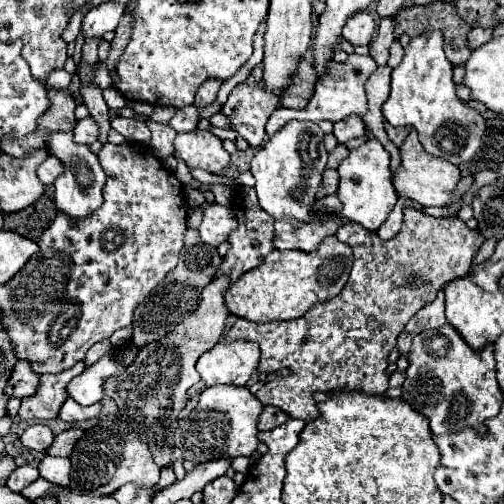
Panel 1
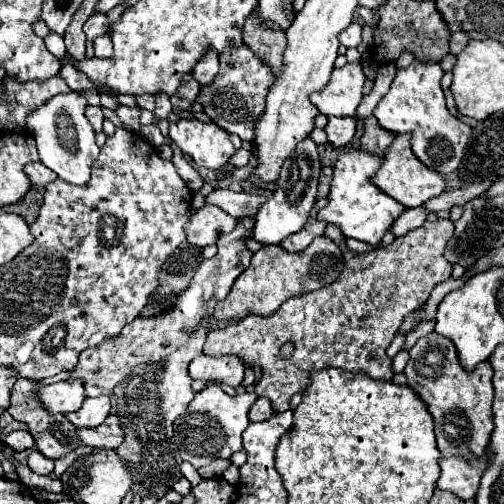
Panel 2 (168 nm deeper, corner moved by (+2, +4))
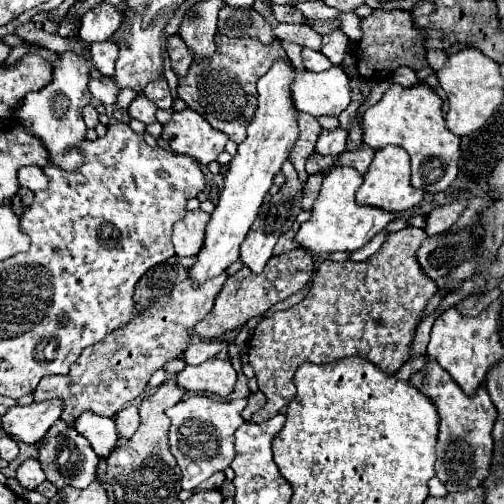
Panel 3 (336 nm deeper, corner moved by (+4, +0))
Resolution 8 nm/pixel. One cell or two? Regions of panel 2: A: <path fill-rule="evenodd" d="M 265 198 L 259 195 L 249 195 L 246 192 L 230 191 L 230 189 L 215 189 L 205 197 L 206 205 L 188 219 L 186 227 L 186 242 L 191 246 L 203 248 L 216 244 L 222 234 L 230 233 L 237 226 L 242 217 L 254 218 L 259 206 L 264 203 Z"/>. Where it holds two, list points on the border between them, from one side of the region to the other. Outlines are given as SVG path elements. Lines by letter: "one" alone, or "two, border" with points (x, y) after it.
A: two, border (206, 204), (212, 203), (220, 206), (237, 220)

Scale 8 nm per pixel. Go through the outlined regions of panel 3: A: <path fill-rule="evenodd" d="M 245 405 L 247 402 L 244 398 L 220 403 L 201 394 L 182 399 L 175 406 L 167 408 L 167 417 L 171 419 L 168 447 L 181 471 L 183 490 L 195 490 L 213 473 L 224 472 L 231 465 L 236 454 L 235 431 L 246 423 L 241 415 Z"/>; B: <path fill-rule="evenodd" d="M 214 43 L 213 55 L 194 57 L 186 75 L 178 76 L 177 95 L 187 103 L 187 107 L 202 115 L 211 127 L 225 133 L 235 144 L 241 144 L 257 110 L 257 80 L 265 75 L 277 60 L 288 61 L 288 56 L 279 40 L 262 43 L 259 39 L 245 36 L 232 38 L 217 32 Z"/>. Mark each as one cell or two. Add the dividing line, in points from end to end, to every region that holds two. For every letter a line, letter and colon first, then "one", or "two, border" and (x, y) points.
A: one
B: one

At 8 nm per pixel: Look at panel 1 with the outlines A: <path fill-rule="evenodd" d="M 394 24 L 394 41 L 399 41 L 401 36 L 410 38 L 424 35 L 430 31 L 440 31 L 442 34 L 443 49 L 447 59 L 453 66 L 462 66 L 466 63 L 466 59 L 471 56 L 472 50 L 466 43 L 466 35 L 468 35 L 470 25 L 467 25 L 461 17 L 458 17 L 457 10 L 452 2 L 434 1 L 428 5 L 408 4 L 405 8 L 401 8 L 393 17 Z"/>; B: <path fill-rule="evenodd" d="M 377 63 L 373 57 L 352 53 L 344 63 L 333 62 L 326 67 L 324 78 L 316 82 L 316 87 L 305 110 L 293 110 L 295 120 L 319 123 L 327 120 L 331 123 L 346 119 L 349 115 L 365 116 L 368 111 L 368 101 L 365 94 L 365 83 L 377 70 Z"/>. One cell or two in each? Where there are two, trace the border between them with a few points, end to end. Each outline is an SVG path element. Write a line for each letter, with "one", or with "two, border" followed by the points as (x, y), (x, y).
A: one
B: one

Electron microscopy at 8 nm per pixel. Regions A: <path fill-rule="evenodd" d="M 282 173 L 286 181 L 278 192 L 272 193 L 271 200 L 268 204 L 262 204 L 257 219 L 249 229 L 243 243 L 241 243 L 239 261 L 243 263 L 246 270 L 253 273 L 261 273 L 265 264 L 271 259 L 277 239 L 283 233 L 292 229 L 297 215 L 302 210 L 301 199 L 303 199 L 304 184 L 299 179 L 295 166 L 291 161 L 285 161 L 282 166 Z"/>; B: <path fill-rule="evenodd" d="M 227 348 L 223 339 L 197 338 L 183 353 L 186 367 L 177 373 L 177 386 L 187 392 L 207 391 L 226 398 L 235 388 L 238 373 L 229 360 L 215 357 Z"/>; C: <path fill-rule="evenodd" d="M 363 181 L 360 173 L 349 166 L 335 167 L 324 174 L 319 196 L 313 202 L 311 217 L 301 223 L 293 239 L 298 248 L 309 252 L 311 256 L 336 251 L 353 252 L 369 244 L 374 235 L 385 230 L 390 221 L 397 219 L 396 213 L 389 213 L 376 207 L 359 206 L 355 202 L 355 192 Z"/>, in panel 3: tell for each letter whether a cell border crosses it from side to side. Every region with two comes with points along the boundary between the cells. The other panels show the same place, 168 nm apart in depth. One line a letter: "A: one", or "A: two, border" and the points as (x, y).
A: one
B: two, border (214, 358), (208, 358), (198, 364), (186, 365)
C: one

